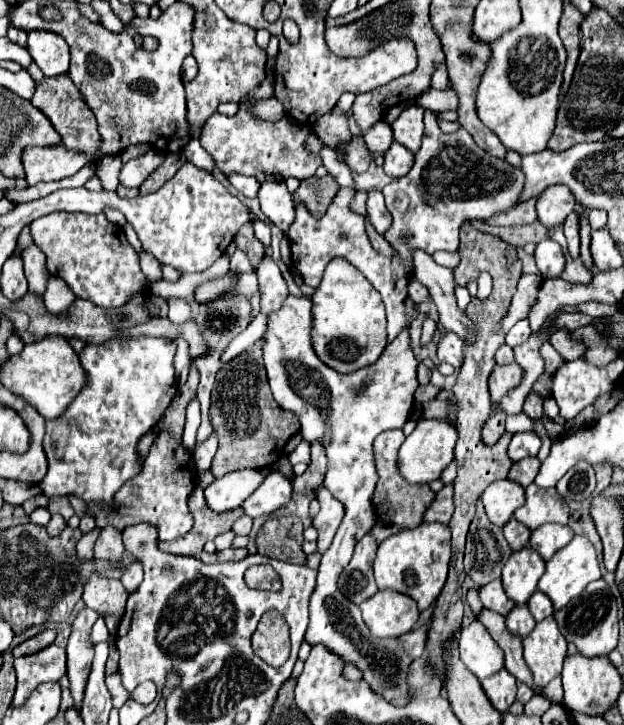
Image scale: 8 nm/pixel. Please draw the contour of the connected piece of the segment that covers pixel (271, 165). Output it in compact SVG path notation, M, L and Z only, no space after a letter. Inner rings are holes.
M240 105L240 111L234 117L224 117L220 113L214 113L202 127L200 145L214 157L216 167L226 177L230 173L240 173L240 175L256 177L260 183L284 181L286 177L308 179L322 165L322 159L318 155L312 155L304 149L304 141L308 133L310 127L292 121L292 117L282 117L276 123L258 121L256 117L252 117L246 105Z

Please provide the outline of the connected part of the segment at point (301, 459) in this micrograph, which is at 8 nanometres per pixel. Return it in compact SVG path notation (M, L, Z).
M302 441L296 451L292 451L290 455L290 461L292 461L292 466L298 463L310 463L310 443L308 441Z

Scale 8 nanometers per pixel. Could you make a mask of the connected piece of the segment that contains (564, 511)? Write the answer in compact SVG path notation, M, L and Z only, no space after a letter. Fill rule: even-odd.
M534 483L526 487L526 503L514 513L514 517L532 531L544 523L566 525L568 515L570 515L568 503L562 499L562 495L558 495L554 487L540 489Z

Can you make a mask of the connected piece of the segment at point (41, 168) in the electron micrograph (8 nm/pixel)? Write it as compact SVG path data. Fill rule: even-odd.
M60 142L58 147L48 149L40 146L26 147L22 162L26 169L26 181L30 181L30 185L36 185L40 181L60 181L64 177L70 177L86 163L92 163L92 157L70 153Z

